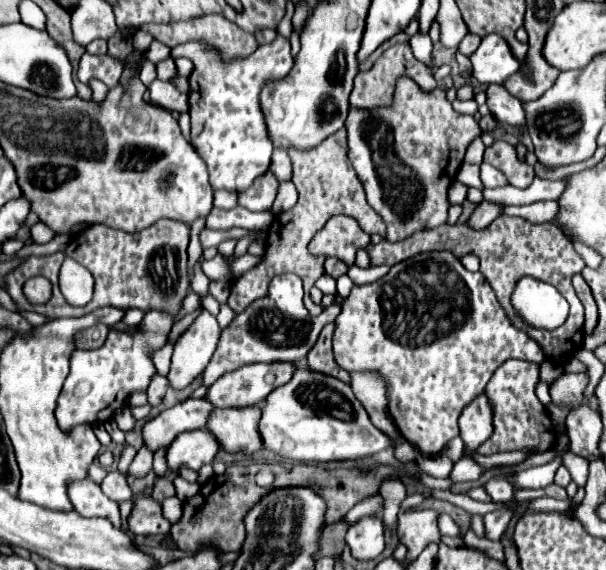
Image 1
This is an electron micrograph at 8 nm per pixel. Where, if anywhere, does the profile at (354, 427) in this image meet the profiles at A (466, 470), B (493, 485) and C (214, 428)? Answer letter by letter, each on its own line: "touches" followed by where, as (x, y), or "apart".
A: apart
B: apart
C: touches (258, 430)

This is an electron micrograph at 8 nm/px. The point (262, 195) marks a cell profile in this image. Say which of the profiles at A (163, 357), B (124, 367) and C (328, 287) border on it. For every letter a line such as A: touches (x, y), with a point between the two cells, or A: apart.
A: apart
B: apart
C: apart

